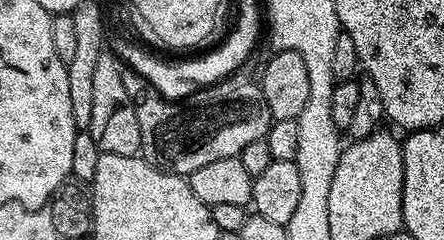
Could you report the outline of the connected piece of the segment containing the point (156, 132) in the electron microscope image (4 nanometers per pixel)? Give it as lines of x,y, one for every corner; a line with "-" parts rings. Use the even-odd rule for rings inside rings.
238,71
233,76
228,76
214,85
208,85
194,91
189,98
181,100
170,100
163,97
161,93
135,72
127,72
124,79
124,87
128,87
128,95
134,101
134,106
140,119
142,136
154,148
154,153
159,157
157,160
169,172
179,175
189,175
200,171
200,167
207,163
216,163
216,159
228,159
229,157
241,157
242,152
250,143
265,141
270,134
272,118
270,108
264,99
264,91
257,80
249,81
245,72

